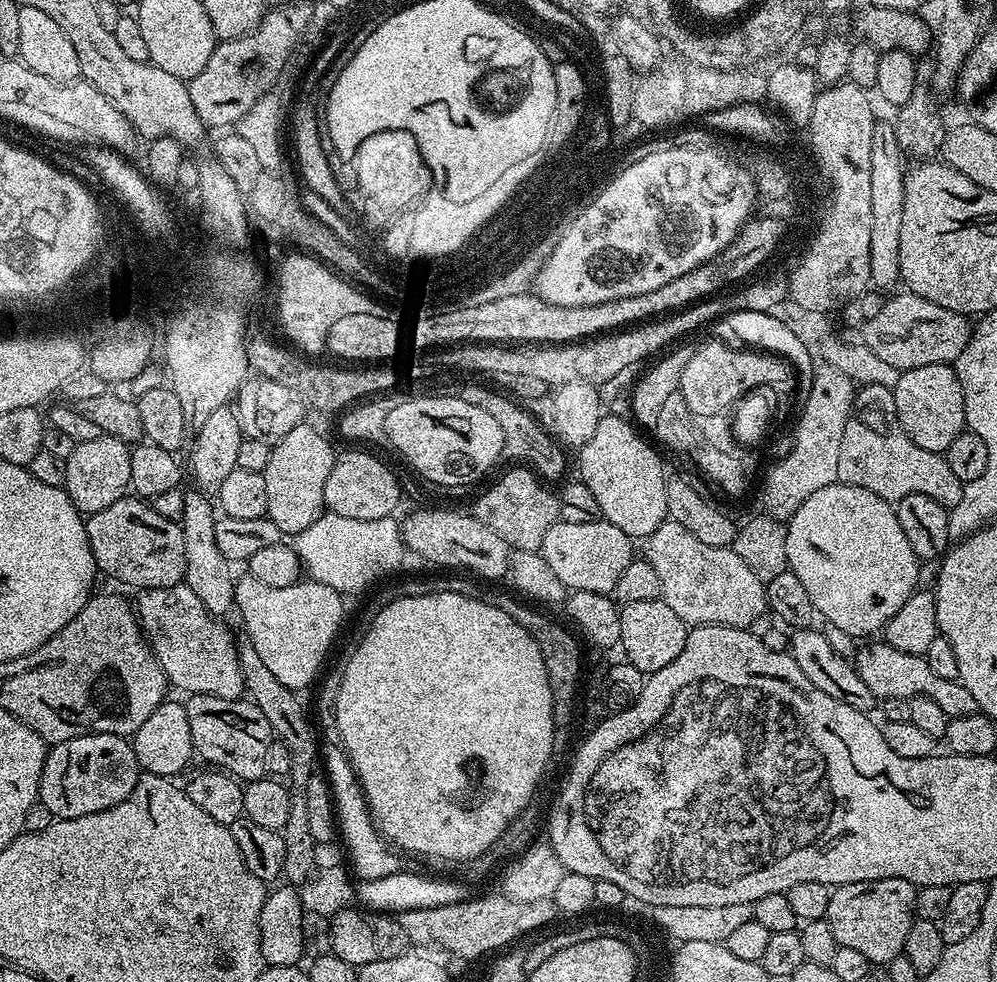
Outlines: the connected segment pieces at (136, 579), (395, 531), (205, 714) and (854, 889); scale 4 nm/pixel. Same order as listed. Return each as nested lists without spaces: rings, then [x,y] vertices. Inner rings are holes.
[[[125,498],[106,506],[106,510],[91,513],[86,520],[86,534],[97,569],[120,584],[129,584],[130,587],[136,588],[135,590],[143,590],[169,588],[184,580],[186,542],[183,528],[179,524],[170,522],[170,518],[162,518],[162,514],[158,514],[153,510],[151,503],[143,499]]]
[[[325,511],[306,530],[295,533],[294,549],[299,556],[303,571],[308,571],[307,579],[317,584],[330,586],[341,594],[347,592],[364,592],[375,580],[383,581],[391,577],[391,572],[403,562],[406,557],[404,533],[401,521],[395,515],[386,518],[342,518],[342,514]]]
[[[192,694],[184,704],[186,718],[190,718],[192,751],[205,760],[205,765],[227,772],[241,782],[266,776],[266,749],[274,735],[266,715],[251,699],[227,700],[206,694]]]
[[[882,878],[833,887],[826,919],[830,930],[834,930],[834,938],[840,946],[851,946],[854,950],[860,951],[873,966],[888,965],[891,960],[903,953],[906,946],[906,934],[910,934],[910,926],[916,916],[917,889],[917,885],[902,878]]]

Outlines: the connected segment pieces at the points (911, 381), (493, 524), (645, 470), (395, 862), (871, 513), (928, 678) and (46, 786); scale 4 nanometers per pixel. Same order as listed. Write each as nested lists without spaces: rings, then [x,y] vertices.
[[[949,364],[918,366],[917,369],[906,369],[900,372],[898,382],[891,388],[894,394],[894,406],[902,430],[922,450],[947,452],[950,442],[965,431],[964,395],[958,382],[955,367]]]
[[[512,466],[508,473],[497,484],[492,484],[470,508],[471,515],[478,522],[490,526],[498,538],[507,542],[509,549],[518,552],[540,552],[546,538],[546,530],[560,520],[558,514],[557,493],[552,492],[538,479],[535,471],[527,467]]]
[[[601,415],[598,430],[590,438],[590,442],[583,444],[578,450],[580,456],[580,472],[578,479],[594,493],[598,507],[602,510],[602,517],[610,521],[618,530],[633,538],[647,538],[662,526],[664,520],[669,519],[666,506],[666,486],[668,480],[664,476],[664,464],[660,456],[623,420],[620,416]]]
[[[336,742],[324,744],[320,756],[320,764],[325,780],[332,795],[333,809],[335,813],[336,828],[343,844],[349,867],[353,875],[359,881],[368,881],[384,878],[407,869],[408,864],[400,858],[397,851],[394,851],[377,831],[372,821],[371,812],[368,809],[368,802],[361,789],[360,781],[352,769],[347,753],[343,747]]]
[[[839,482],[822,486],[822,490],[810,494],[810,498],[798,506],[786,527],[789,569],[798,574],[802,586],[806,586],[817,613],[848,636],[879,633],[918,588],[916,579],[921,565],[914,550],[910,550],[910,542],[906,542],[906,534],[902,534],[902,526],[898,526],[896,509],[889,501],[878,498],[878,494],[870,494],[870,490]]]
[[[879,642],[866,645],[857,656],[854,656],[854,663],[862,682],[866,682],[866,686],[870,686],[870,690],[881,701],[890,698],[911,700],[913,696],[928,696],[934,702],[938,702],[942,710],[946,710],[949,718],[974,714],[978,711],[974,694],[970,694],[970,690],[966,690],[966,686],[959,680],[938,678],[938,674],[930,670],[928,661],[923,655],[902,653],[888,643]]]
[[[86,734],[78,738],[70,738],[66,742],[49,747],[48,756],[42,766],[38,800],[58,820],[82,818],[86,814],[98,814],[110,806],[118,806],[118,802],[127,798],[130,790],[134,790],[141,774],[142,769],[129,737],[118,734]]]

